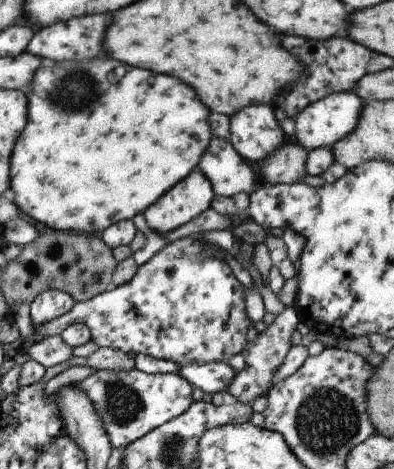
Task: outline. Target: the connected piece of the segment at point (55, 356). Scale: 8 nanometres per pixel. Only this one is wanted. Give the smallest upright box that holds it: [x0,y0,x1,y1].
[25,335,72,369]

